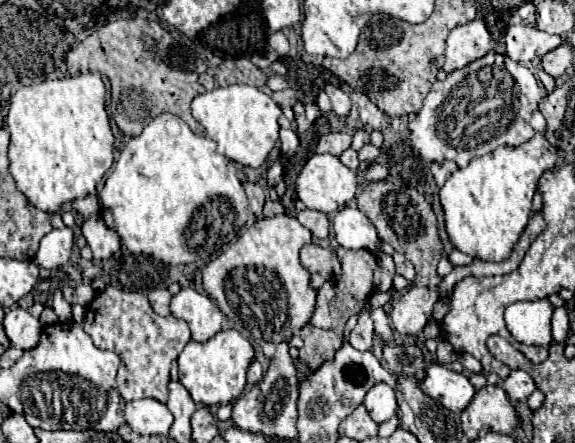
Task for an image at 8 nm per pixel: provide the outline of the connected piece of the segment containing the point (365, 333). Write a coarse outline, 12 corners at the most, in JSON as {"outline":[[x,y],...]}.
{"outline":[[370,308],[358,314],[350,334],[352,348],[366,352],[374,340]]}

